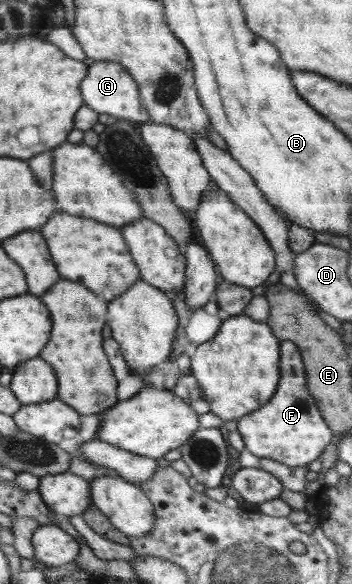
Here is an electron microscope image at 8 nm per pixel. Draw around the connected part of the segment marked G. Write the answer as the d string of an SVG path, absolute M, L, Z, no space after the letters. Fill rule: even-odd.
M100 61L94 62L88 71L88 76L82 82L84 106L94 109L99 115L104 113L118 119L128 119L132 122L146 123L151 121L146 105L139 95L139 85L134 77L118 63Z

